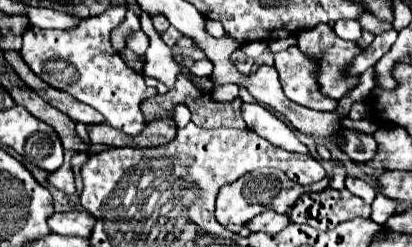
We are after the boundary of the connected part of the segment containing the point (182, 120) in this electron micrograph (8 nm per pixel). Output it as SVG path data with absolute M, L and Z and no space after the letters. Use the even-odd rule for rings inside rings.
M186 105L175 106L174 121L178 128L184 128L191 121L191 112Z

